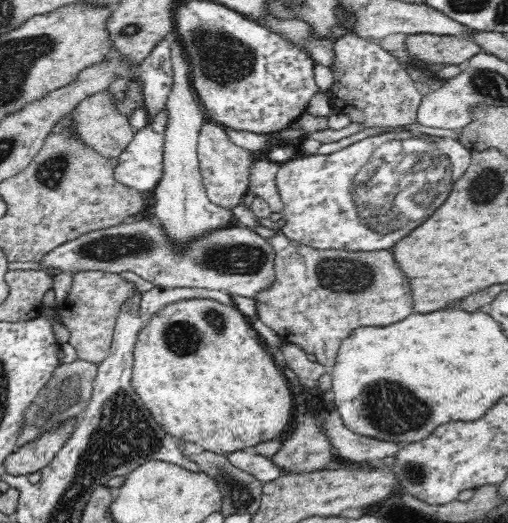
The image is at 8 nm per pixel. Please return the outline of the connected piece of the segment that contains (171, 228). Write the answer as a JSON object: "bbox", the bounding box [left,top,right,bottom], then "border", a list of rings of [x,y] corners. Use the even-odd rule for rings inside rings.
{"bbox":[44,36,274,296],"border":[[[171,36],[173,65],[173,85],[167,97],[168,125],[164,133],[164,176],[160,184],[151,192],[153,204],[152,217],[131,219],[104,229],[98,229],[78,237],[75,241],[58,247],[44,257],[44,265],[63,269],[64,272],[100,271],[110,273],[134,273],[156,286],[164,288],[201,287],[218,289],[230,296],[257,296],[258,291],[274,281],[274,250],[266,239],[256,235],[242,225],[229,226],[232,211],[212,204],[206,196],[201,177],[198,157],[198,139],[202,125],[208,121],[203,105],[195,94],[191,82],[191,70],[181,43]]]}

